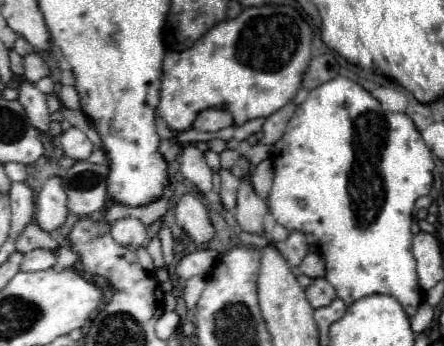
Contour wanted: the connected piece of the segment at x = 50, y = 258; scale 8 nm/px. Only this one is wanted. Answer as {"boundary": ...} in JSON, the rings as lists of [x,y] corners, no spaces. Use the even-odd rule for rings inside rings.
{"boundary":[[[34,249],[24,255],[20,271],[42,271],[42,269],[50,269],[54,263],[56,263],[56,253],[46,249]]]}

